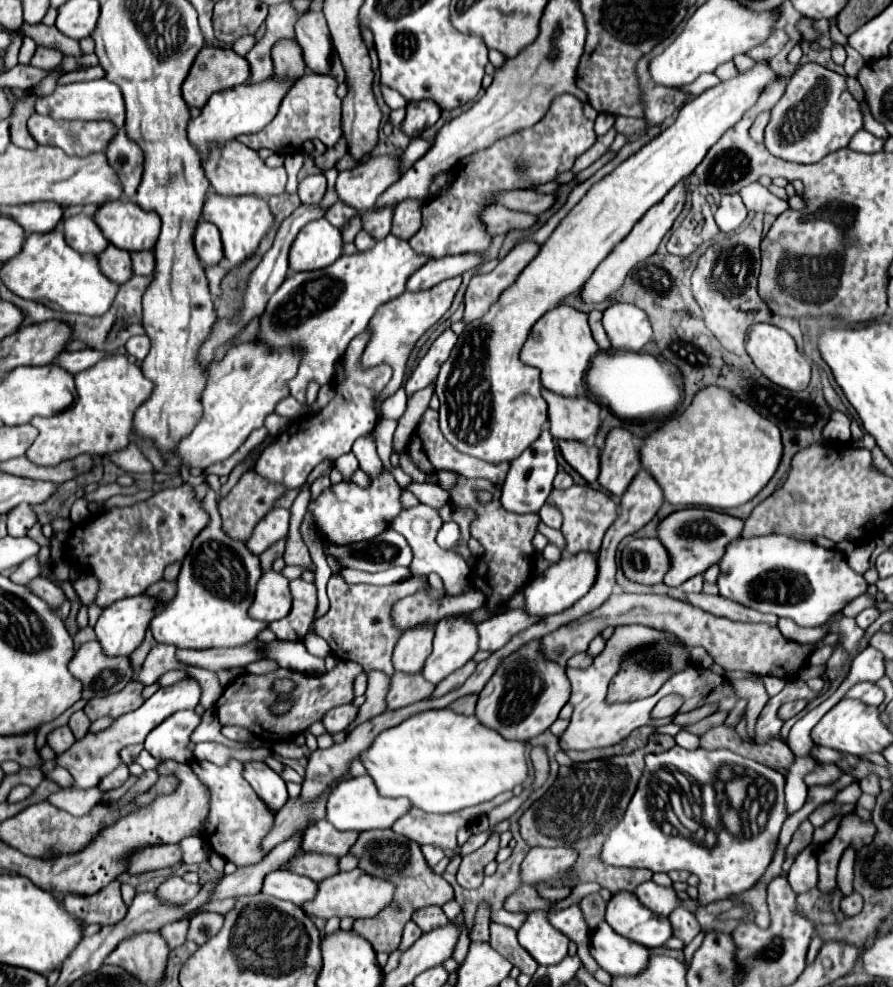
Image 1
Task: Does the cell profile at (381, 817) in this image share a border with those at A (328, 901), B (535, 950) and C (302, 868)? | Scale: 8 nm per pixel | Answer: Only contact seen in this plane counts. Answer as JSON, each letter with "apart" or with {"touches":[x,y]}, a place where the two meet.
{"A":"apart","B":"apart","C":"apart"}

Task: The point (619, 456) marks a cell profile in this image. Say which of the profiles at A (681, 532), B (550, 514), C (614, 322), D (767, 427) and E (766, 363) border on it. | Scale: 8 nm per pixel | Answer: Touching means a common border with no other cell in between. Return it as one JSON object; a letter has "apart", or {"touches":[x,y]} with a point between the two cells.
{"A":"apart","B":"apart","C":"apart","D":{"touches":[639,457]},"E":"apart"}

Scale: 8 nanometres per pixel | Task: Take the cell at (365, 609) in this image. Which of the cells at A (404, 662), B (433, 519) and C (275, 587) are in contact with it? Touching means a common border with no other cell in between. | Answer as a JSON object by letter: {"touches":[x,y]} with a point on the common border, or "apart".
{"A":{"touches":[393,650]},"B":{"touches":[418,574]},"C":"apart"}

